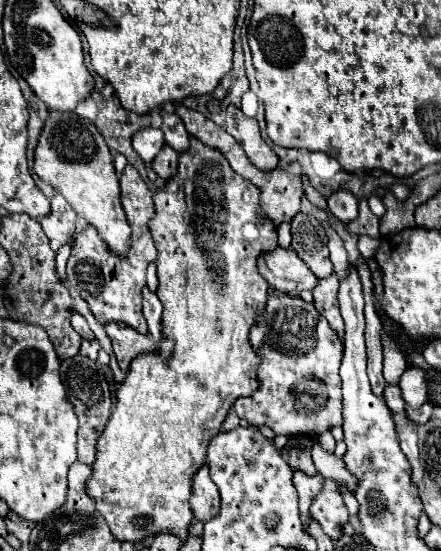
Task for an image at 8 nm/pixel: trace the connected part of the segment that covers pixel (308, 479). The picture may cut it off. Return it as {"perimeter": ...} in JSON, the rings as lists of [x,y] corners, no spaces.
{"perimeter":[[[294,470],[294,488],[298,492],[298,500],[300,500],[300,516],[302,516],[302,522],[304,522],[304,528],[306,528],[306,516],[310,516],[310,500],[314,498],[316,492],[320,492],[322,488],[322,476],[316,474],[316,476],[308,476],[300,470]]]}

